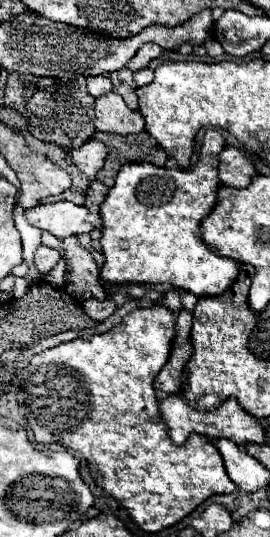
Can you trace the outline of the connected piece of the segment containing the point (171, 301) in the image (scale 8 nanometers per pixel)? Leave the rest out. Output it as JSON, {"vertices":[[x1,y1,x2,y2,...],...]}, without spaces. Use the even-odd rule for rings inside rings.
{"vertices":[[170,290,170,292,166,292,166,296,162,298,162,300,158,300,156,304,160,304,160,306,166,306,168,310,172,310,172,312,178,312,180,308,182,308,182,304,180,304,180,298,178,298,178,292,176,290]]}

